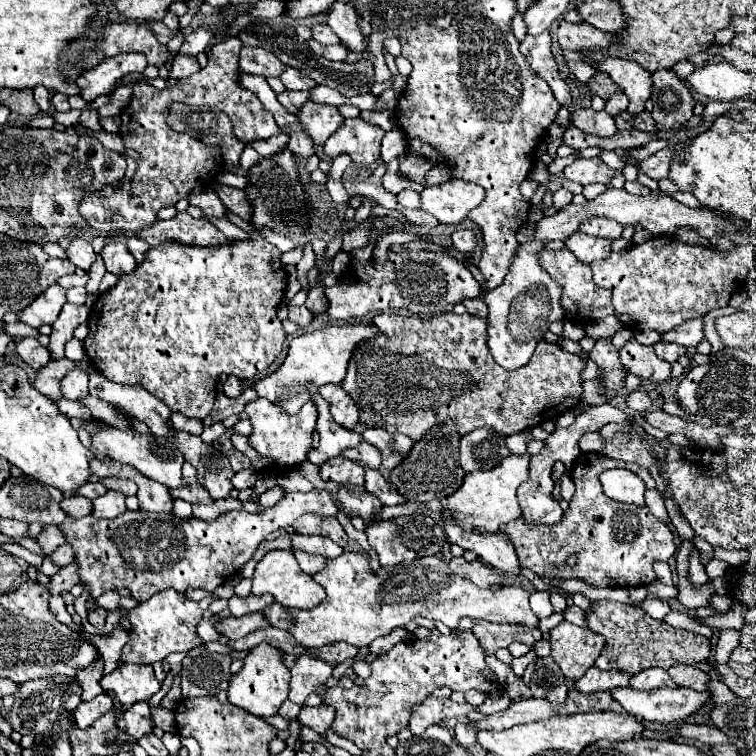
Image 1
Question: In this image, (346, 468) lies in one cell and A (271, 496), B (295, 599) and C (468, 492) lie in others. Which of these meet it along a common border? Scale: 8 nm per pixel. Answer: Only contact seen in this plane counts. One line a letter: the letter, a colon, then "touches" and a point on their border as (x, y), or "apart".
A: apart
B: apart
C: apart

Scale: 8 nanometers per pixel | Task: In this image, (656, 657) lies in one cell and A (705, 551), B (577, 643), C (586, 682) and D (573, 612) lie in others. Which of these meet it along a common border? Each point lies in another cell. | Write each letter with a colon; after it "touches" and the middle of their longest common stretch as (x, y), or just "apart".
A: apart
B: touches (604, 642)
C: touches (613, 668)
D: touches (585, 620)

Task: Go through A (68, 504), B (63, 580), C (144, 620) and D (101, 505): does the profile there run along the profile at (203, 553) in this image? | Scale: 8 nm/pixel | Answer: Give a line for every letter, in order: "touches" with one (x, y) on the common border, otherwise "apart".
A: touches (78, 517)
B: touches (78, 571)
C: touches (162, 590)
D: touches (108, 518)

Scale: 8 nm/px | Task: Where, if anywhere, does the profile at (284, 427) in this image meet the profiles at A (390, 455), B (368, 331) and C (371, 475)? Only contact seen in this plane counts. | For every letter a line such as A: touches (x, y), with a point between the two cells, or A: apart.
A: apart
B: touches (282, 407)
C: apart

